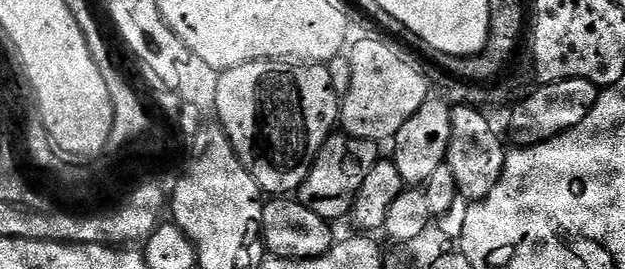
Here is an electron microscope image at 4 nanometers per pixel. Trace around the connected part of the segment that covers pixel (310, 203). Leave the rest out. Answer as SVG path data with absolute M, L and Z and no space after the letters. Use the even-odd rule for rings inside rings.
M330 135L323 143L315 163L299 190L299 200L307 211L315 211L330 223L337 223L340 217L348 218L353 212L353 204L359 195L359 187L363 187L363 179L371 172L371 167L379 160L378 142L350 137L348 135Z

